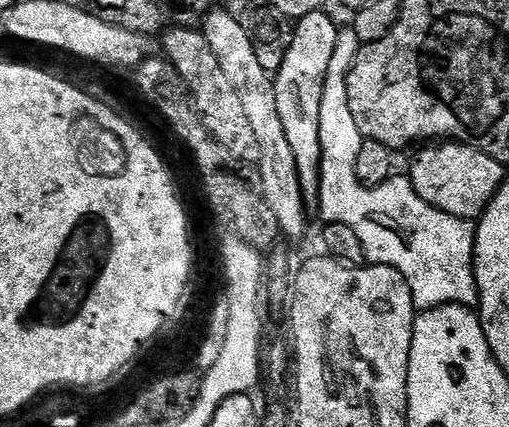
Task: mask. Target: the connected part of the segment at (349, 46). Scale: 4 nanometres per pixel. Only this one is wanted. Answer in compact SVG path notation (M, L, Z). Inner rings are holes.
M350 28L341 29L338 45L334 48L334 56L330 59L330 72L326 72L326 88L322 92L322 112L320 124L324 154L322 157L322 210L328 213L328 222L346 224L346 228L354 228L358 232L358 240L362 240L365 259L371 265L386 265L397 269L406 278L413 294L413 304L417 311L433 310L439 306L475 307L480 300L476 287L476 273L472 267L476 228L471 221L455 218L422 200L412 186L411 177L393 176L381 186L367 187L356 178L356 161L362 135L358 124L354 124L354 115L348 103L348 73L354 64L356 54L362 43Z

